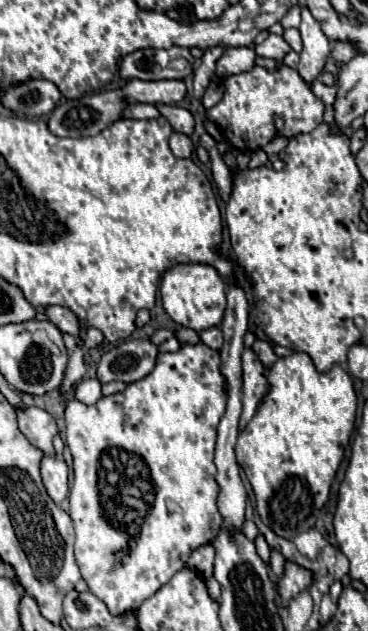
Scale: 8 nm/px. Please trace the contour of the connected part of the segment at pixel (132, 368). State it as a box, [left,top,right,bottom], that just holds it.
[96,339,158,383]

